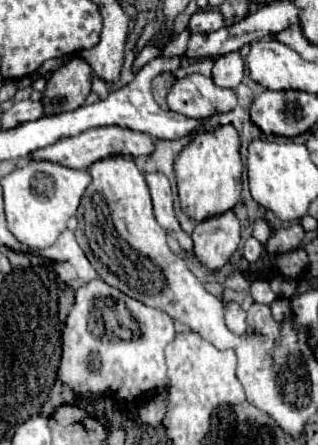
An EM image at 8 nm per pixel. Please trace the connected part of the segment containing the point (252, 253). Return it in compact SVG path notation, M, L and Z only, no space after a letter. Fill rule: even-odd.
M250 237L250 239L246 241L246 247L244 247L244 257L246 257L246 261L248 261L248 263L256 263L258 257L260 257L260 253L262 253L262 243L258 243L254 237Z

